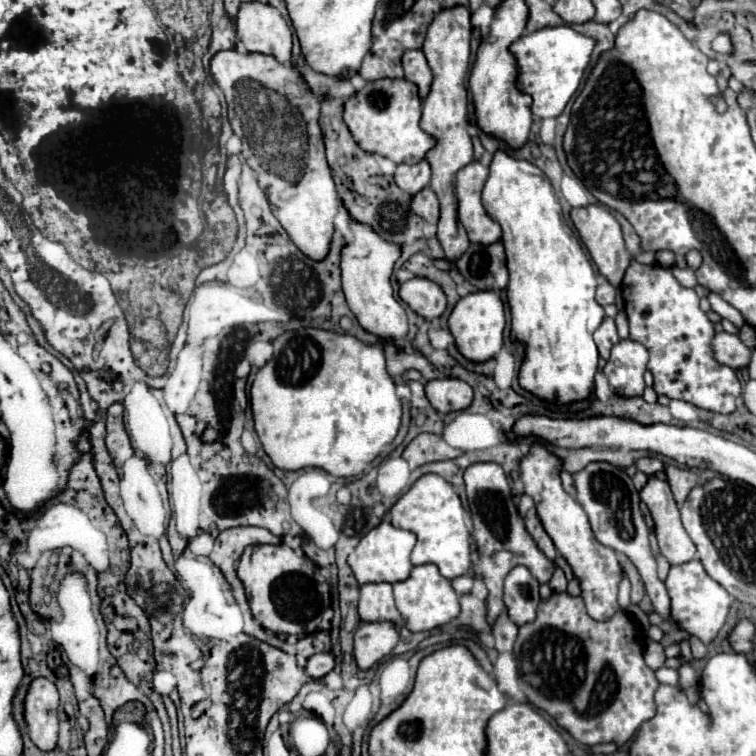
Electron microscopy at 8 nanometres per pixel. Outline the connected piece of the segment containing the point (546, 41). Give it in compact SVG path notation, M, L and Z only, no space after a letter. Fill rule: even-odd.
M566 24L554 26L554 28L542 28L532 34L524 34L520 40L516 40L510 46L520 66L518 86L532 96L534 116L556 118L562 114L568 100L574 96L574 92L578 90L582 82L582 76L590 64L594 46L596 46L596 38L584 36Z

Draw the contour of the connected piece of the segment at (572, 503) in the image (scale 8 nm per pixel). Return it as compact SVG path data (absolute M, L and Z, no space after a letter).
M534 442L530 446L530 452L520 460L520 478L524 482L526 494L532 496L532 500L536 502L536 510L544 524L544 530L554 540L556 550L572 566L574 576L580 578L582 598L586 602L588 614L594 620L606 620L620 610L618 598L616 598L618 582L620 582L618 556L612 548L600 544L594 538L594 532L590 528L584 508L562 488L560 468L562 468L562 460L558 456L554 456L552 452L548 452L540 442Z

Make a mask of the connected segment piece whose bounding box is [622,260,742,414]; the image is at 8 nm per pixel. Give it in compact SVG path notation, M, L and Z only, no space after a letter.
M632 260L622 280L622 298L630 322L630 338L648 348L648 370L654 374L654 390L704 410L732 414L742 386L736 372L730 366L718 364L712 356L710 340L714 336L714 324L700 310L696 292L684 288L670 268L656 264L644 266Z

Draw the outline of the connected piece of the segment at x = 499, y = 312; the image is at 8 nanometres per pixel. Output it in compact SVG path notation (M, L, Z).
M478 290L472 292L454 306L448 326L452 336L456 338L458 350L474 360L474 362L484 362L488 358L494 358L498 350L502 348L502 338L504 338L504 326L506 326L506 316L504 316L504 304L500 300L500 294L494 290Z

